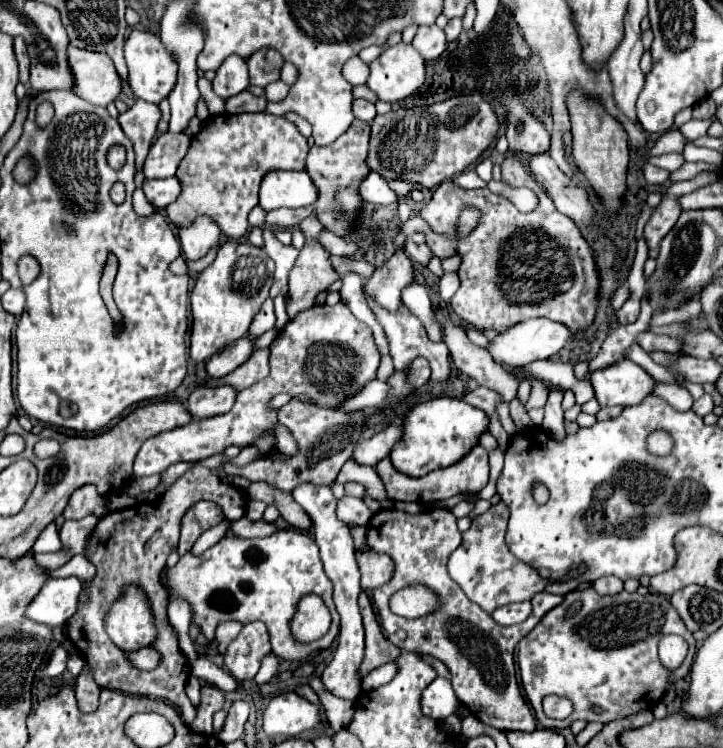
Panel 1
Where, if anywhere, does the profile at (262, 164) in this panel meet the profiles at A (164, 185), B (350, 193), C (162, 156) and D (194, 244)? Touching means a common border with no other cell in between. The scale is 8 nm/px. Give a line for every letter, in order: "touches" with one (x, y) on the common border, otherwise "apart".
A: touches (178, 194)
B: touches (306, 158)
C: touches (184, 156)
D: touches (204, 216)

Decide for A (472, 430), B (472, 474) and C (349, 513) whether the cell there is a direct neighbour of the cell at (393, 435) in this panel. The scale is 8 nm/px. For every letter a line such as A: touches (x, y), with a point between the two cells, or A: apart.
A: touches (398, 440)
B: touches (380, 460)
C: apart

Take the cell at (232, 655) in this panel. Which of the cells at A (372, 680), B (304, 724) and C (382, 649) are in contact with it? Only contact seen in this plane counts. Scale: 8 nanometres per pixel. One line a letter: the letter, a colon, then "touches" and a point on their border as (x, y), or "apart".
A: apart
B: apart
C: apart

